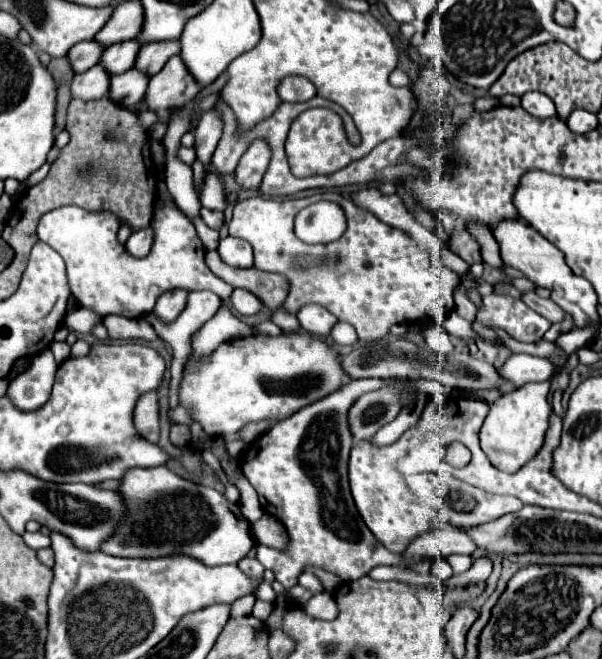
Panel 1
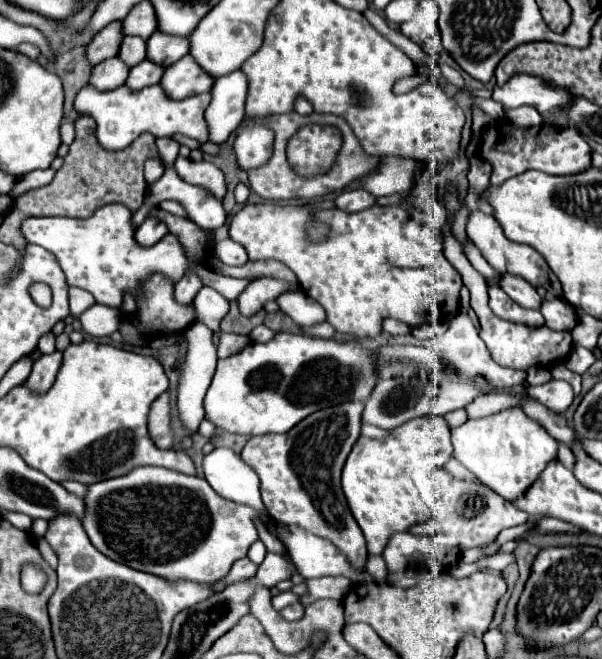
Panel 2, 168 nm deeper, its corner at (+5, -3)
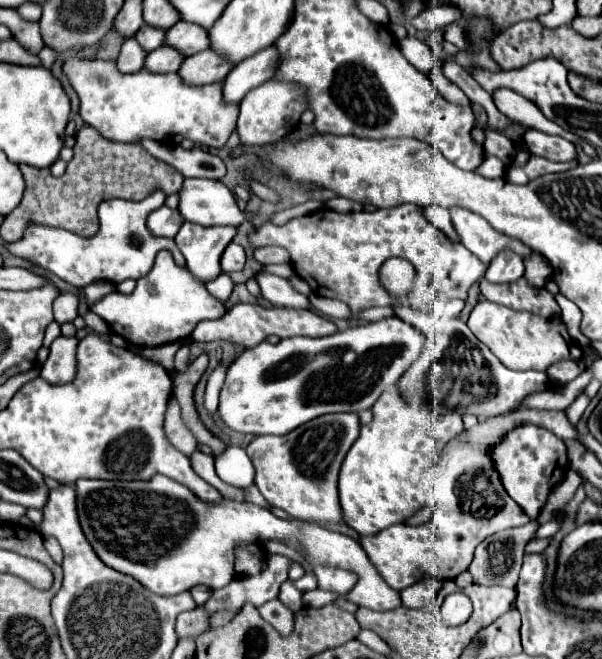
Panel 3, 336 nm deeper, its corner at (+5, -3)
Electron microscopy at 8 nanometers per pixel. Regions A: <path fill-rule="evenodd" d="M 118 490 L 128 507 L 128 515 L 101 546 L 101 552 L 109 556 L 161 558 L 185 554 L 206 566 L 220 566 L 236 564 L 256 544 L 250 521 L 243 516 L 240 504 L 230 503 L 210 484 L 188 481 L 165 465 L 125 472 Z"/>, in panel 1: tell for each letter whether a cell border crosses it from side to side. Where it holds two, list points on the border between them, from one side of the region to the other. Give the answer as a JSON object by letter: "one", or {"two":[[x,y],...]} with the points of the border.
{"A":"one"}

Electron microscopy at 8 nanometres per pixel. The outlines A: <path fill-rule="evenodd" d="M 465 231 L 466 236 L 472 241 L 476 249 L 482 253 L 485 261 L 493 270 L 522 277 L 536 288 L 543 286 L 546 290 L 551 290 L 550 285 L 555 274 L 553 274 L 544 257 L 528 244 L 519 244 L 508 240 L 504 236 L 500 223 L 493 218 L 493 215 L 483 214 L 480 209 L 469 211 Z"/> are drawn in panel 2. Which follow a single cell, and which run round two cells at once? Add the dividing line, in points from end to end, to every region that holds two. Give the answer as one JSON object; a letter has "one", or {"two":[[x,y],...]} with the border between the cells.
{"A":"one"}

